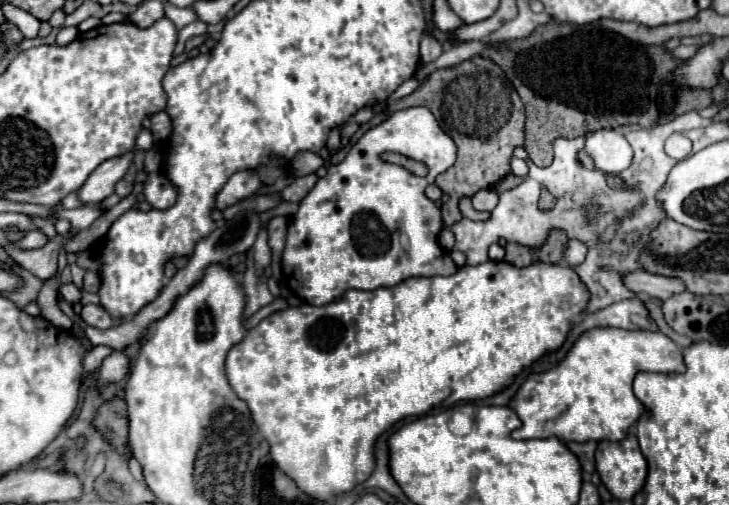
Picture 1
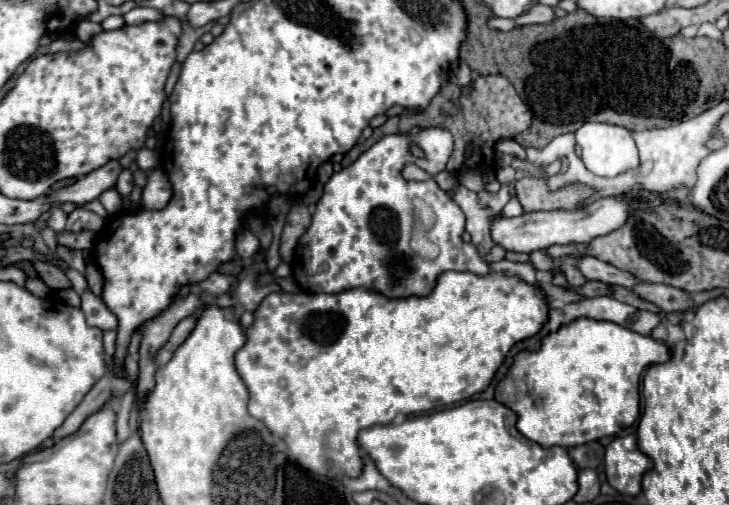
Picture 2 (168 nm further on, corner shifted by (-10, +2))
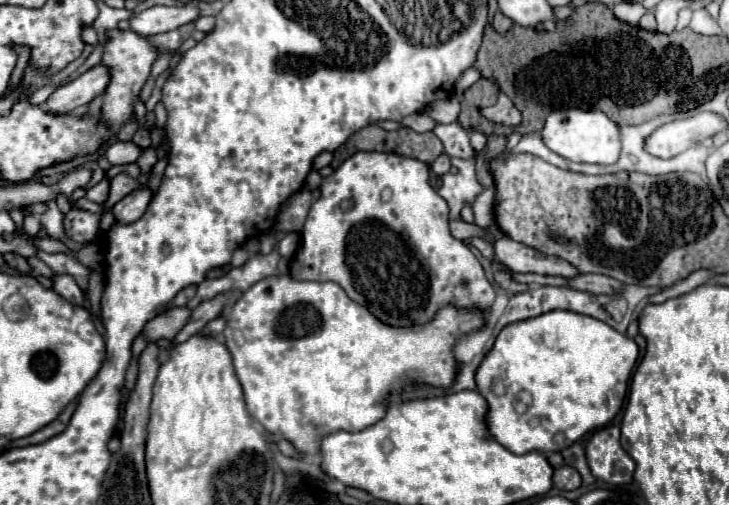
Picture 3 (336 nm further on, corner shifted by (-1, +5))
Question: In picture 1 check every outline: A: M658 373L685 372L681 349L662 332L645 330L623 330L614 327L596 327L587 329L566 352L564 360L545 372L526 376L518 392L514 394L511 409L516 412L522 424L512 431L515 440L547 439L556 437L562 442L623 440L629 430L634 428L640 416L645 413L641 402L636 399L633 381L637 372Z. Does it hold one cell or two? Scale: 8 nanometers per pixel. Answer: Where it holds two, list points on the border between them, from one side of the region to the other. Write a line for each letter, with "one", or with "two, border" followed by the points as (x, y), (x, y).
A: one

